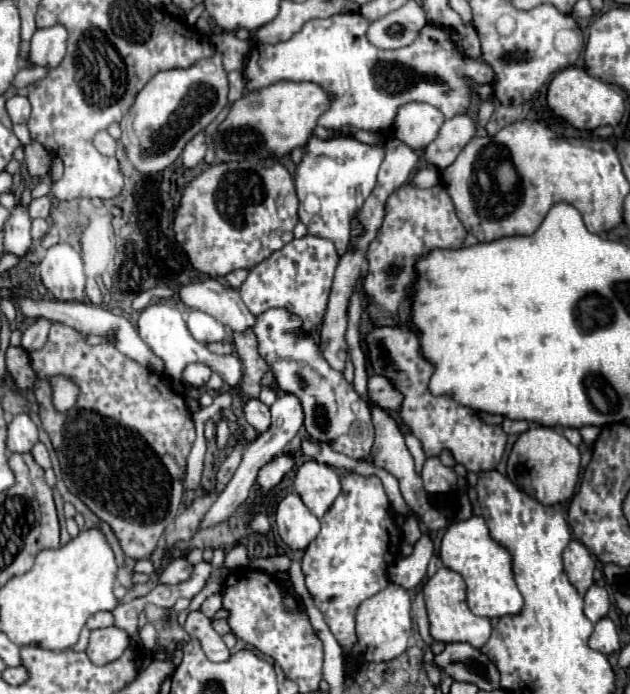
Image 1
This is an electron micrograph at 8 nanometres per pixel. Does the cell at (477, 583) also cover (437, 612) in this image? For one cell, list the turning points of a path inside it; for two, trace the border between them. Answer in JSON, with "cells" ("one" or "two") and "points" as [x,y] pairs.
{"cells":"two","points":[[443,566],[456,571],[456,573],[460,573],[464,578],[467,585],[467,604],[470,611],[482,617],[489,617],[494,621]]}

